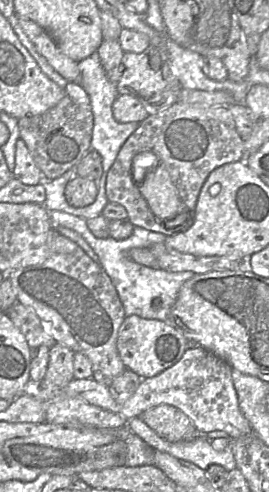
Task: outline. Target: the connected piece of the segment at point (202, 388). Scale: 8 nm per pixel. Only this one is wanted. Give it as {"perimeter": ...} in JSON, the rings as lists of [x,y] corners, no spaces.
{"perimeter":[[[189,347],[176,364],[152,378],[142,380],[136,391],[124,399],[116,398],[109,386],[92,378],[74,378],[61,389],[46,389],[40,384],[29,383],[22,394],[31,395],[46,402],[53,402],[56,399],[79,398],[120,414],[128,420],[138,418],[150,408],[169,405],[185,414],[193,423],[198,434],[224,431],[230,439],[235,439],[248,435],[252,431],[249,422],[239,408],[232,373],[232,367],[225,360],[203,348]]]}

